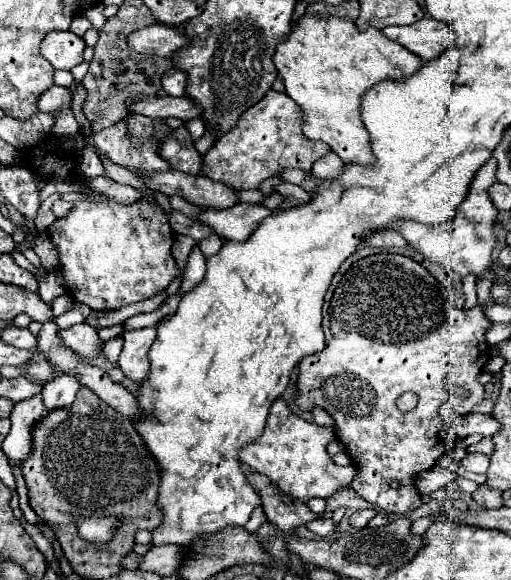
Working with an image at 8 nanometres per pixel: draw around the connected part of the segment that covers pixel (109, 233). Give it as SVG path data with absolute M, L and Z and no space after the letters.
M88 189L84 191L84 199L76 201L76 205L70 209L66 217L56 219L48 233L60 253L62 273L72 299L88 305L92 311L112 311L126 307L130 303L144 301L156 295L158 291L164 291L170 285L170 281L178 275L178 267L170 255L172 247L170 221L160 207L144 199L138 199L130 205L118 203L110 197L96 197L94 201L94 191Z

